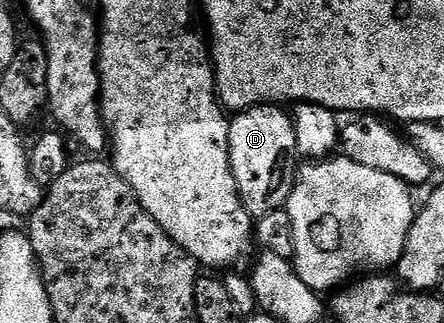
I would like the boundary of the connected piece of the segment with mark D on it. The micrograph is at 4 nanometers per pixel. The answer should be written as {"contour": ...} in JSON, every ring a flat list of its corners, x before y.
{"contour":[[274,104,252,106,229,120,229,162,237,182,243,209,252,218,280,211,286,205,293,183,291,159,296,159,295,124,282,107]]}

